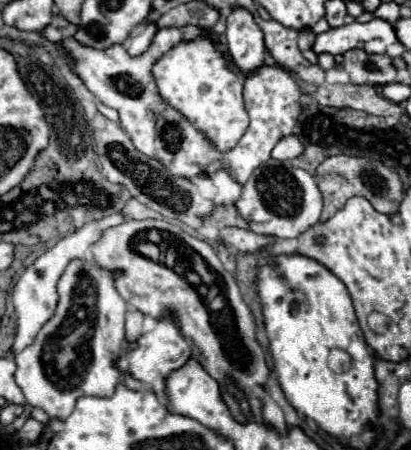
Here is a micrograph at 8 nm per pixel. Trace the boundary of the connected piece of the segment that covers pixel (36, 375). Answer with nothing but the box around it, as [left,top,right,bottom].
[16,260,128,418]

